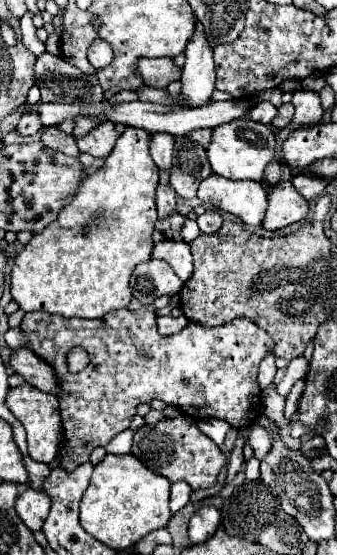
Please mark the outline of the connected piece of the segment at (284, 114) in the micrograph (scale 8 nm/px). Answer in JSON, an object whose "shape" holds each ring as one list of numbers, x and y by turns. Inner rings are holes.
{"shape":[[288,103,288,105,282,105,282,107,278,109,272,125,274,125,276,129,284,129,284,127,292,121,292,117,294,117,294,107,292,107,290,103]]}

